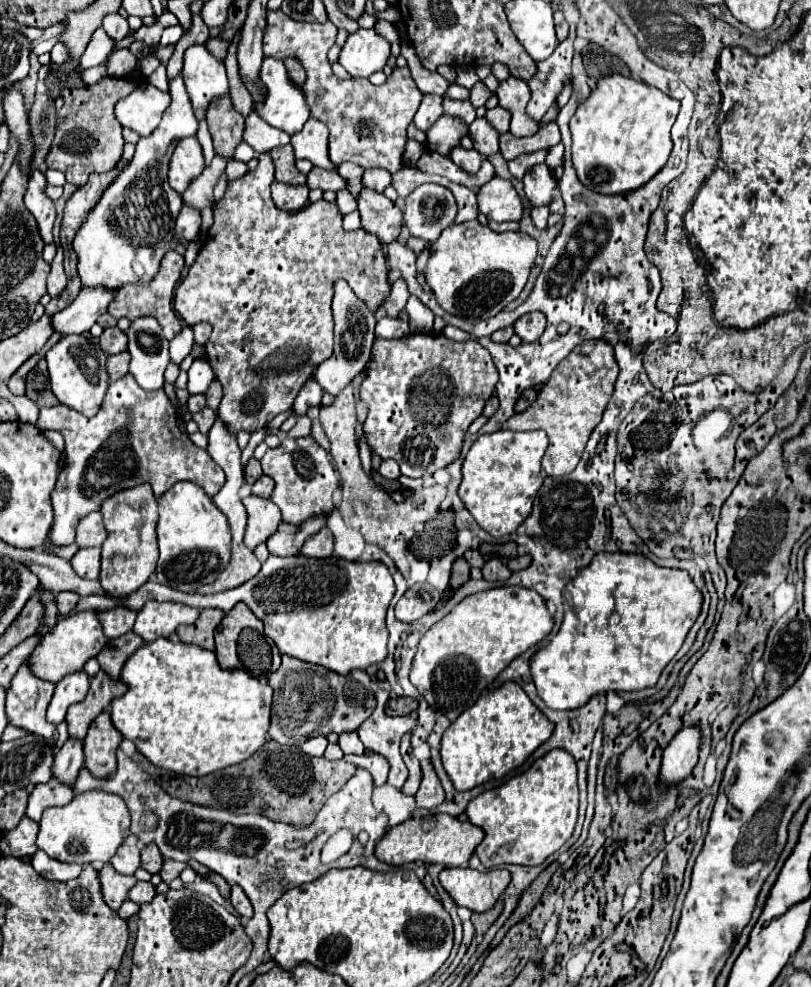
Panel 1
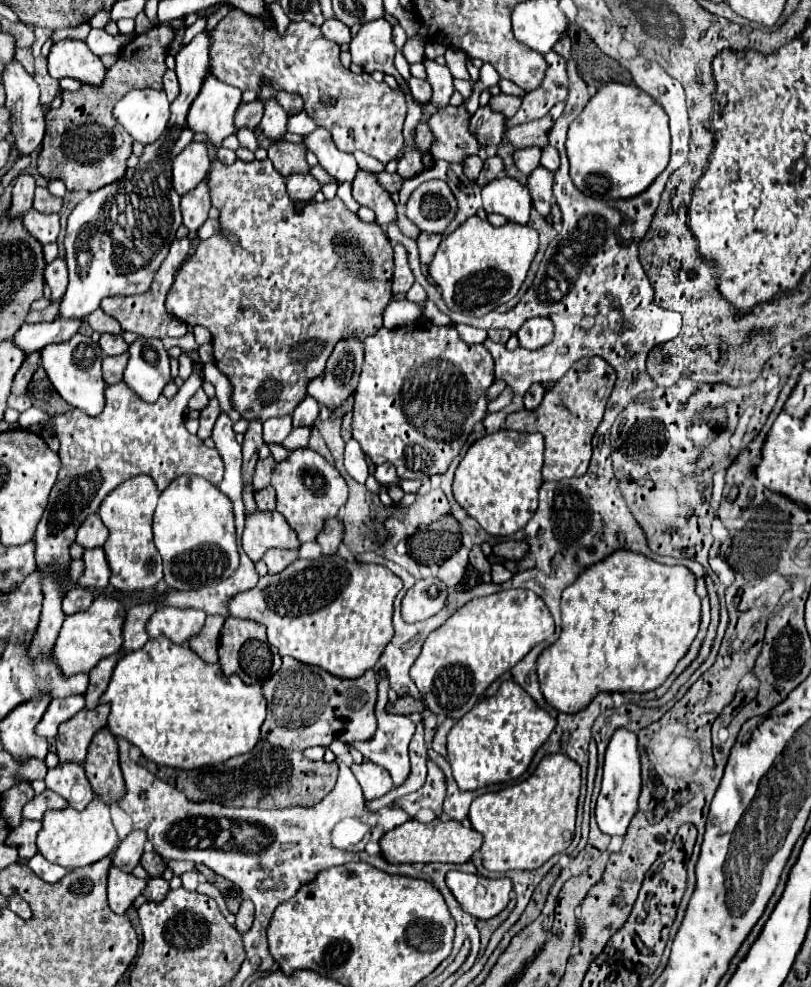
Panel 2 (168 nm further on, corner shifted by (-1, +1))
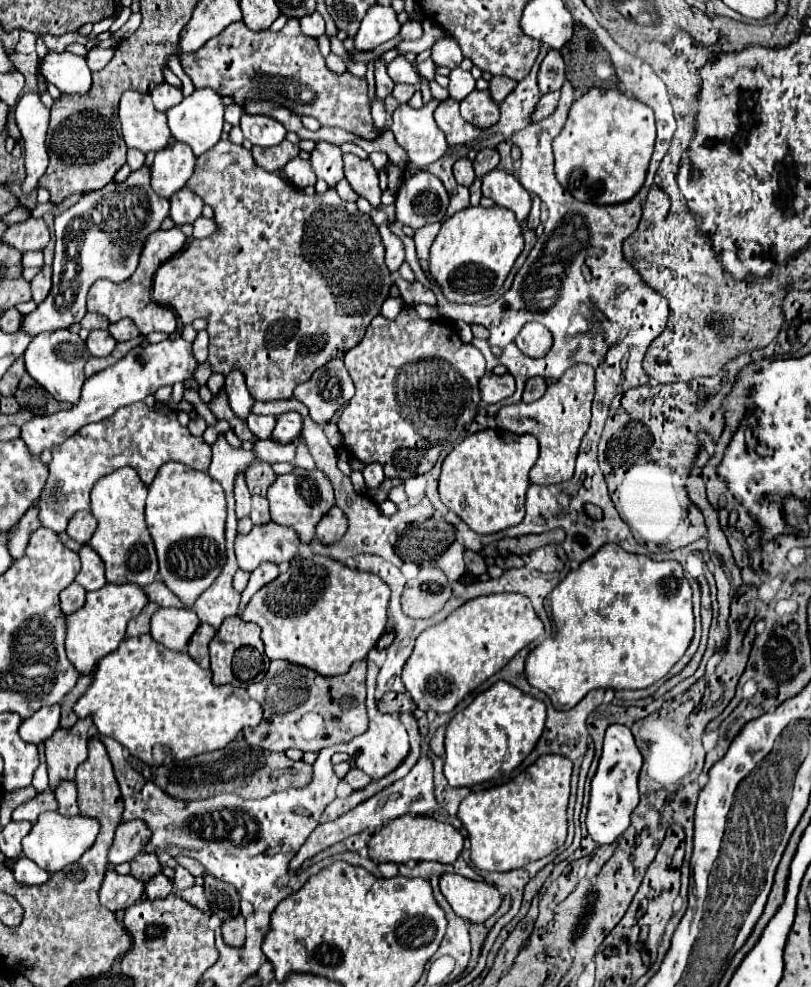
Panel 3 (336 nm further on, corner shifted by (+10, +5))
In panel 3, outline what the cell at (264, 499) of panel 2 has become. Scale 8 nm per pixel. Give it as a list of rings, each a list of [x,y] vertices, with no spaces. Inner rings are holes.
[[[253,496],[253,510],[251,510],[251,520],[253,524],[265,524],[265,522],[271,522],[271,516],[269,516],[269,502],[267,498],[261,498],[261,496]]]

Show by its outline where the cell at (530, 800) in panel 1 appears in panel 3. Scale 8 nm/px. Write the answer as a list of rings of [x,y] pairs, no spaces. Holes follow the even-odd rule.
[[[547,754],[529,766],[529,772],[521,772],[507,784],[473,792],[461,802],[457,818],[467,830],[471,860],[479,870],[509,872],[545,858],[565,844],[571,770],[569,758]]]

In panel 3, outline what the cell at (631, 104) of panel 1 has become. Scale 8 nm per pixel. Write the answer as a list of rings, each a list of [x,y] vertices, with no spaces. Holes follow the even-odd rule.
[[[591,88],[573,102],[563,130],[553,140],[555,178],[579,202],[601,206],[631,200],[643,186],[655,144],[653,110],[619,90]]]

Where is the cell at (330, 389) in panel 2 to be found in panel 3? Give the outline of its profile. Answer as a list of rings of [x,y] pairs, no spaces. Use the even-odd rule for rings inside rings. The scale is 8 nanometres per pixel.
[[[333,360],[309,382],[303,382],[295,390],[295,398],[309,408],[309,416],[317,424],[327,424],[337,410],[343,410],[353,398],[355,388],[345,370],[343,360]]]

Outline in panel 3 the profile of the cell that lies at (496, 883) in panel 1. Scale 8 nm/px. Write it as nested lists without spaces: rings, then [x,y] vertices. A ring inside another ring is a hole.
[[[443,874],[439,884],[453,912],[473,924],[485,922],[501,906],[501,894],[487,882],[475,882],[457,874]]]

